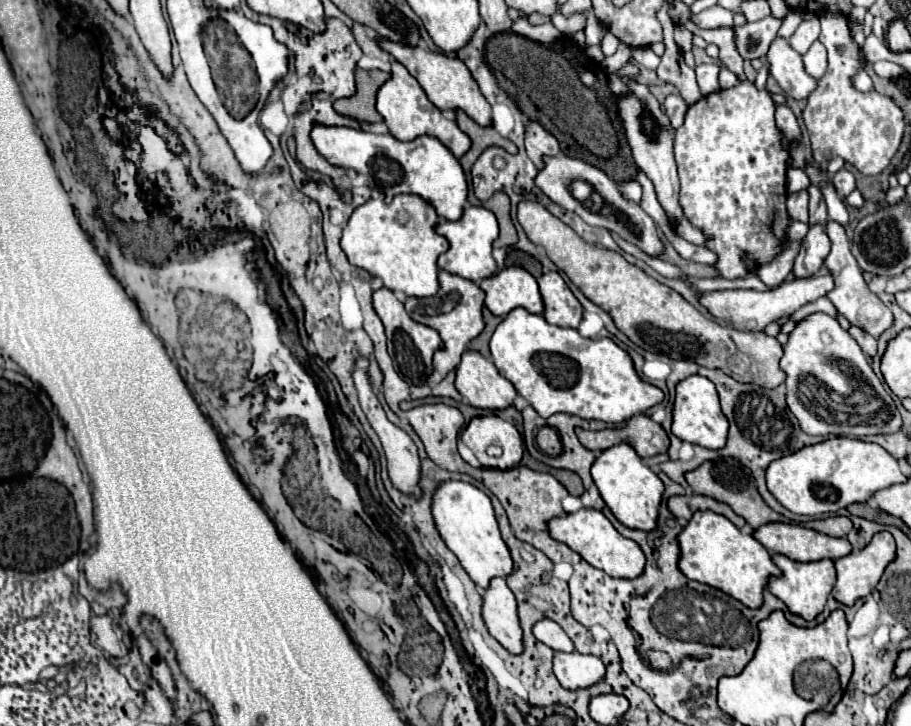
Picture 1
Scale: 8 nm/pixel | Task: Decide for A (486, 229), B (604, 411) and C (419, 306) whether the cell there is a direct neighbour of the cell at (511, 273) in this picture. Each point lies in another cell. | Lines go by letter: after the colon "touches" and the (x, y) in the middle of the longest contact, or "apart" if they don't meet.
A: touches (487, 277)
B: touches (523, 309)
C: touches (483, 293)

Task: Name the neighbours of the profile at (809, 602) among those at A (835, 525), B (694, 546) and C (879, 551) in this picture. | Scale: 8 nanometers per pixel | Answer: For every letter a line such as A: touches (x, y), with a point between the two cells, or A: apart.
A: apart
B: touches (773, 574)
C: touches (835, 577)

